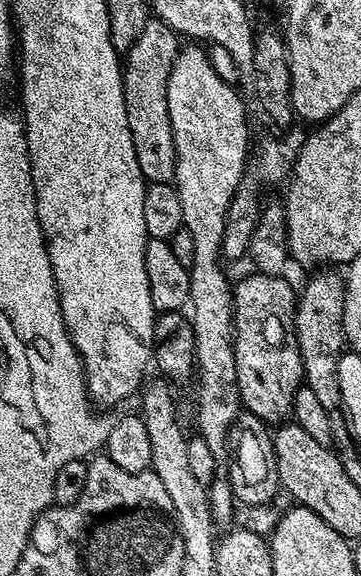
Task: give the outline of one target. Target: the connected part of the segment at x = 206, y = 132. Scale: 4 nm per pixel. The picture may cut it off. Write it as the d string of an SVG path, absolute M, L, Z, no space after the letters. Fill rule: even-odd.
M201 45L199 47L182 46L177 53L177 60L171 69L171 77L167 81L167 105L169 106L169 116L171 117L171 129L173 130L173 140L175 141L175 153L177 154L177 178L175 186L179 193L179 201L183 201L183 225L191 233L191 238L195 240L195 261L189 268L189 276L191 277L191 293L189 294L188 306L193 307L191 310L191 322L193 332L195 333L195 353L197 354L197 362L195 364L195 379L201 382L201 388L197 391L197 427L199 436L207 443L214 457L218 461L224 460L227 455L229 446L229 430L235 421L238 411L242 410L241 398L239 397L239 389L237 388L237 374L235 373L235 353L233 352L233 287L231 283L225 280L225 271L223 260L221 258L221 246L223 245L223 221L227 221L227 205L231 201L231 197L235 193L235 189L240 185L241 178L245 176L247 160L251 155L251 139L249 143L249 134L251 128L248 125L247 117L243 101L238 94L238 88L231 83L225 83L219 77L219 73L215 73L215 69L211 69L209 64L209 56L206 48Z

